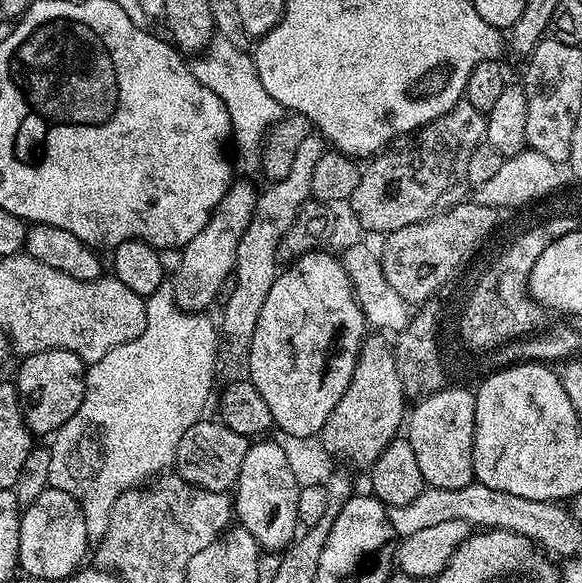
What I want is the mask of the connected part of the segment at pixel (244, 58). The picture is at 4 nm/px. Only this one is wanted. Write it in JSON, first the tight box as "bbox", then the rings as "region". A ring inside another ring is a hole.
{"bbox":[191,38,282,157],"region":[[[223,38],[213,39],[212,43],[207,45],[206,53],[208,57],[200,60],[197,64],[191,65],[192,72],[226,106],[230,114],[232,131],[234,133],[234,144],[241,148],[246,155],[255,157],[259,153],[267,131],[281,119],[282,109],[270,94],[266,94],[266,86],[262,86],[262,78],[258,78],[255,59],[251,55],[247,56],[244,48],[234,46],[230,41]]]}

